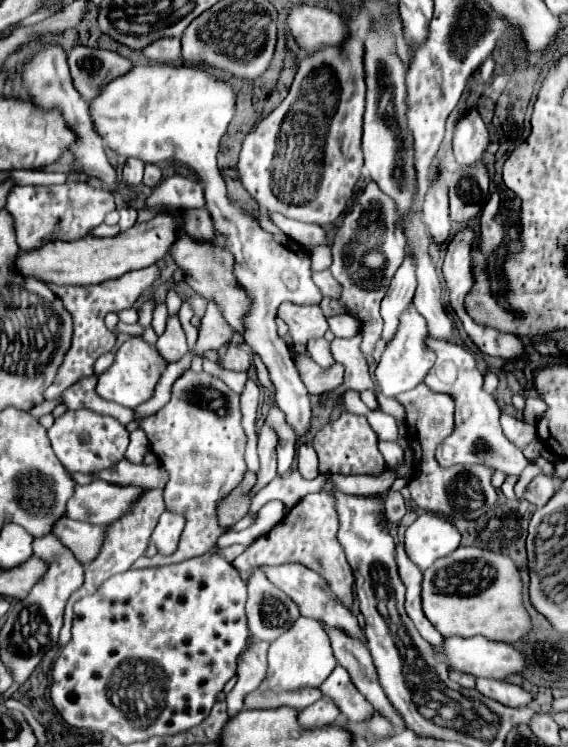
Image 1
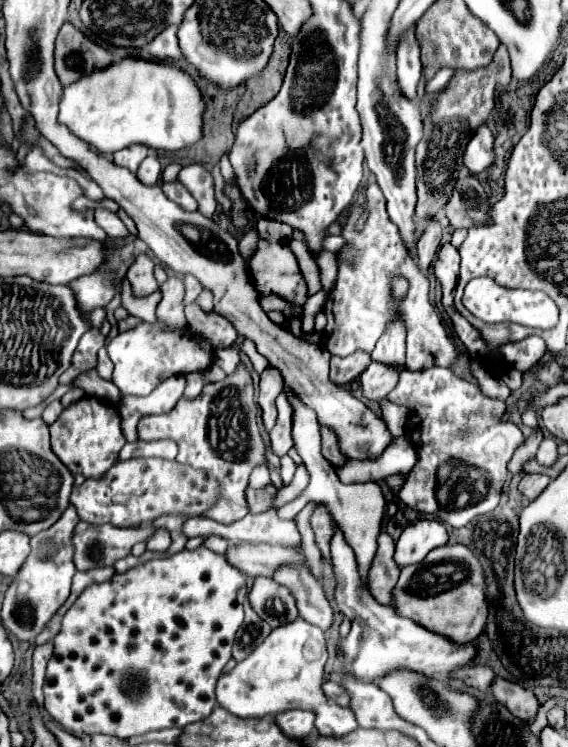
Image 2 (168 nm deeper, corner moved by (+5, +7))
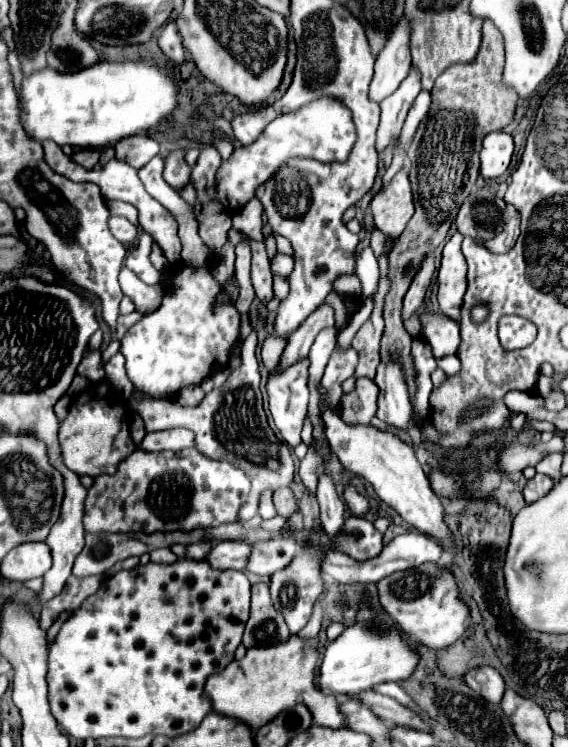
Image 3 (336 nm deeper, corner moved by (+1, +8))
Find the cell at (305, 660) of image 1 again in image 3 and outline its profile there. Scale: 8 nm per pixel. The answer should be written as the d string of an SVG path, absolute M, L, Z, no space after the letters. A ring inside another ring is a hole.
M292 636L286 644L270 646L270 648L248 648L242 660L232 660L222 672L212 674L206 680L204 694L212 702L212 710L216 714L242 720L252 730L268 724L282 710L292 708L302 696L304 704L312 712L312 722L316 726L342 728L344 718L340 718L338 702L330 694L316 690L314 686L314 670L318 664L318 640L302 640Z

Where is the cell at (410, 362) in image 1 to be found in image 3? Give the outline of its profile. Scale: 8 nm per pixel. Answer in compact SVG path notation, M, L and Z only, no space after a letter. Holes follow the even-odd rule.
M360 378L356 380L356 388L340 398L340 416L346 424L358 426L358 424L370 424L376 416L376 398L378 398L378 386L374 380Z

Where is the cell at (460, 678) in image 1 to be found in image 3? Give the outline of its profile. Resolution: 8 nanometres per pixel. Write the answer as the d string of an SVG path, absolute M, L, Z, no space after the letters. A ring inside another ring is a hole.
M480 666L470 670L464 676L464 682L468 688L472 688L474 692L478 692L484 700L498 704L502 694L504 694L504 680L500 676L498 670L490 668L490 666Z

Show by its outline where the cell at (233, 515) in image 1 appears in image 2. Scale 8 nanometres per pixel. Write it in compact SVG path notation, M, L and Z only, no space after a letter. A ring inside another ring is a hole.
M266 485L264 489L246 487L246 503L248 503L250 513L262 513L262 511L270 509L270 501L272 501L274 493L276 493L274 485Z

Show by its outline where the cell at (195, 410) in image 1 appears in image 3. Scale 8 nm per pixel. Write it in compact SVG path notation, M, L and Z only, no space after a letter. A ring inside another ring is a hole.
M250 332L240 346L242 366L230 374L224 386L214 388L206 394L200 406L184 408L174 400L154 400L140 390L132 392L132 408L144 418L146 430L166 430L166 428L188 428L196 434L196 448L210 458L230 460L240 466L250 482L252 492L244 510L240 510L240 520L250 520L258 514L258 502L264 490L276 492L282 486L290 486L294 480L294 460L288 446L276 438L272 428L266 422L266 414L262 408L262 392L260 392L260 372L256 360L258 338L256 332Z

